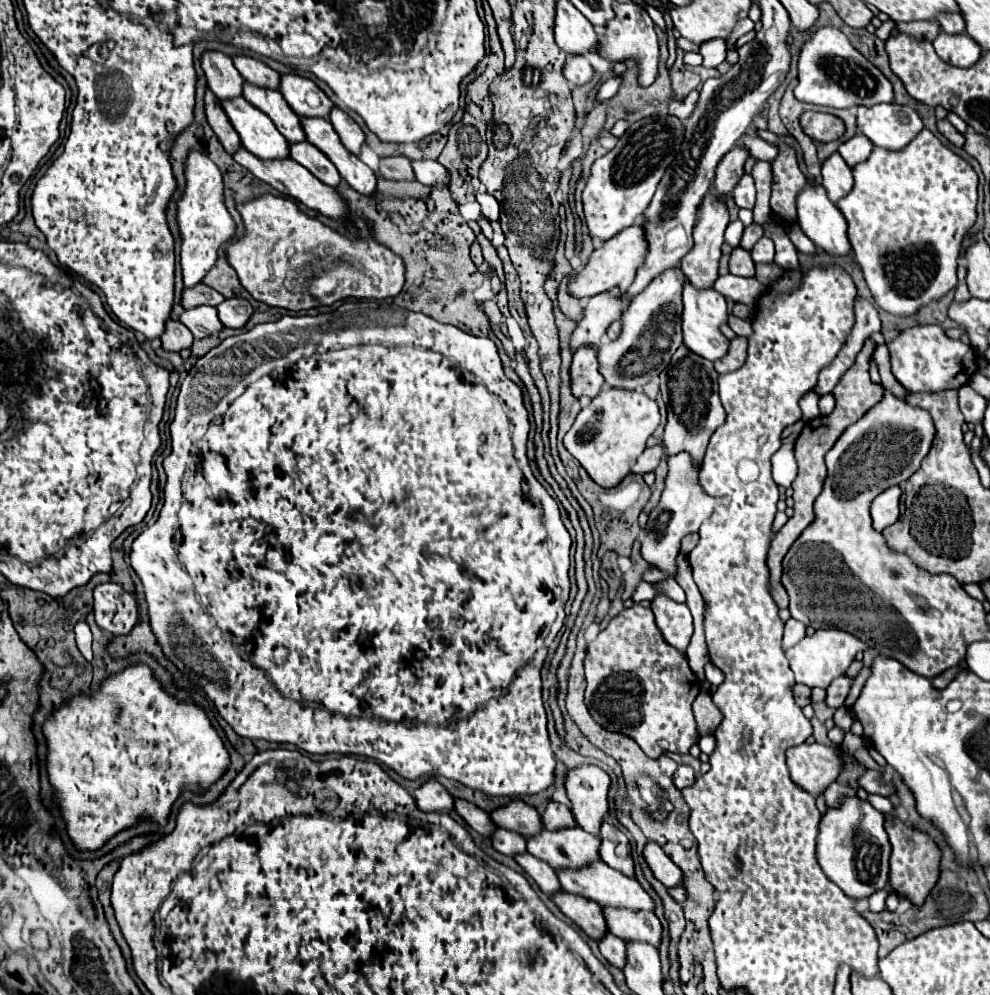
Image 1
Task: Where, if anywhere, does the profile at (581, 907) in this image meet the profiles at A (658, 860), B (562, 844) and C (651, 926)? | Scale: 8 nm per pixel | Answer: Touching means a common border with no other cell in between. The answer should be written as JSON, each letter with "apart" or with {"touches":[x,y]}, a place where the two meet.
{"A":"apart","B":"apart","C":{"touches":[604,920]}}

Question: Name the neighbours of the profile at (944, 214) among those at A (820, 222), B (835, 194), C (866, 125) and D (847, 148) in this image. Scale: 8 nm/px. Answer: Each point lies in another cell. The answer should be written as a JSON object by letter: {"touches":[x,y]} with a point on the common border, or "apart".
{"A":{"touches":[846,228]},"B":{"touches":[851,188]},"C":{"touches":[900,149]},"D":{"touches":[865,160]}}

